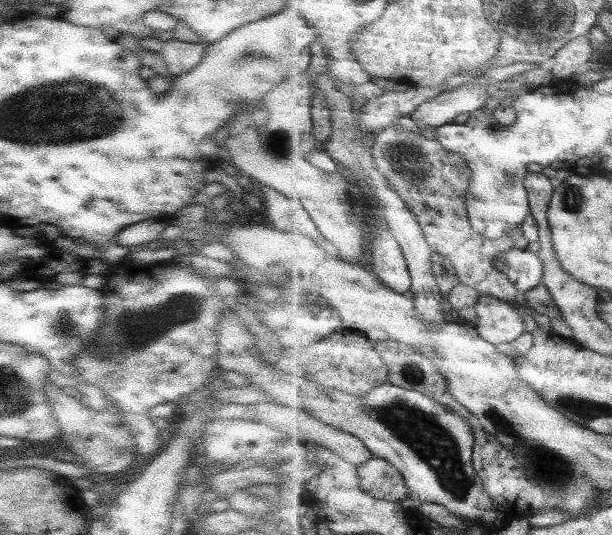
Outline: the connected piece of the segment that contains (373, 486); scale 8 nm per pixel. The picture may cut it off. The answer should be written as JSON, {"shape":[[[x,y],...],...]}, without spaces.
{"shape":[[[375,457],[360,468],[361,485],[365,492],[373,494],[381,500],[409,500],[411,491],[405,481],[405,475],[395,465],[387,460]]]}

